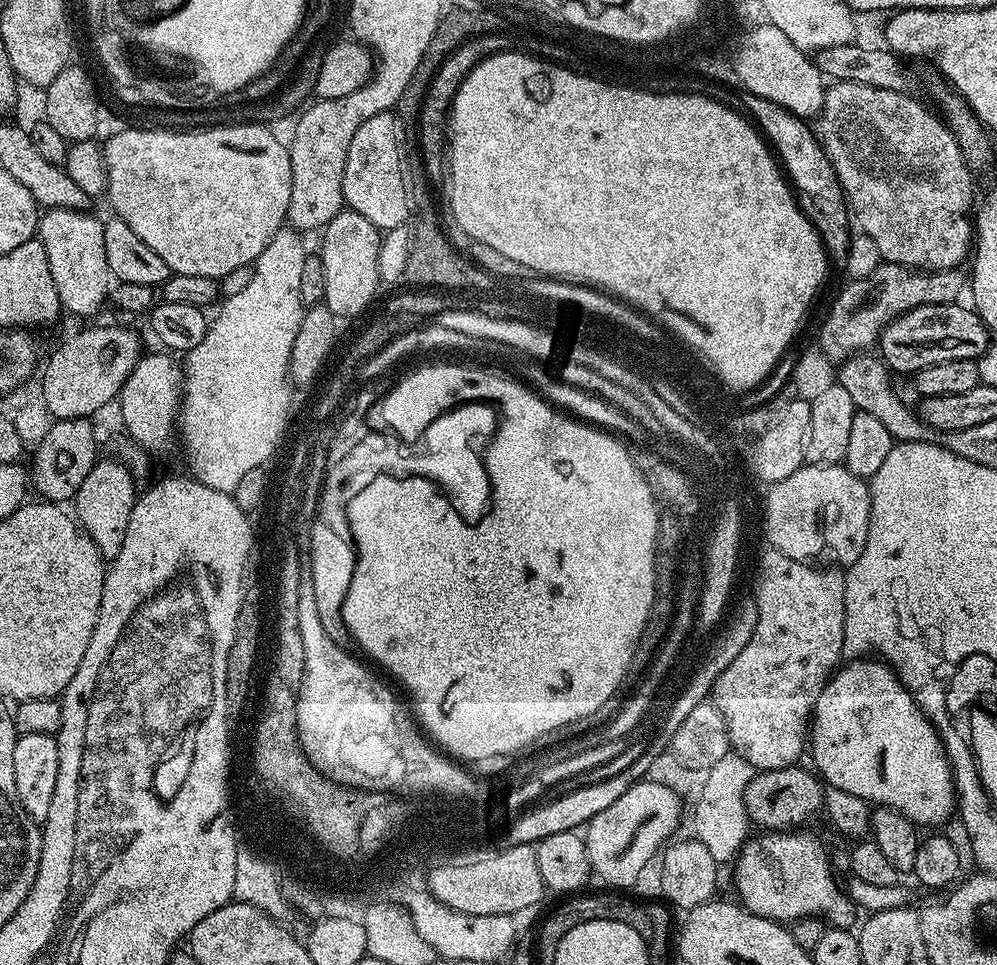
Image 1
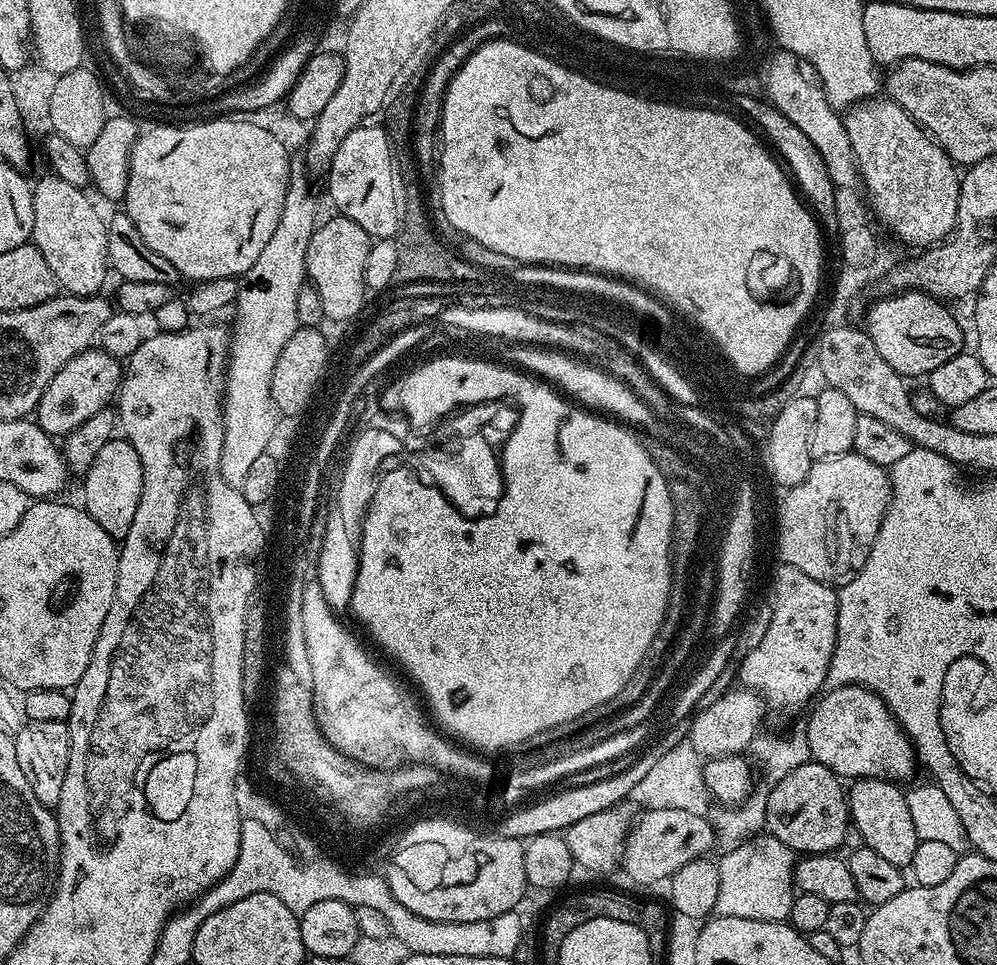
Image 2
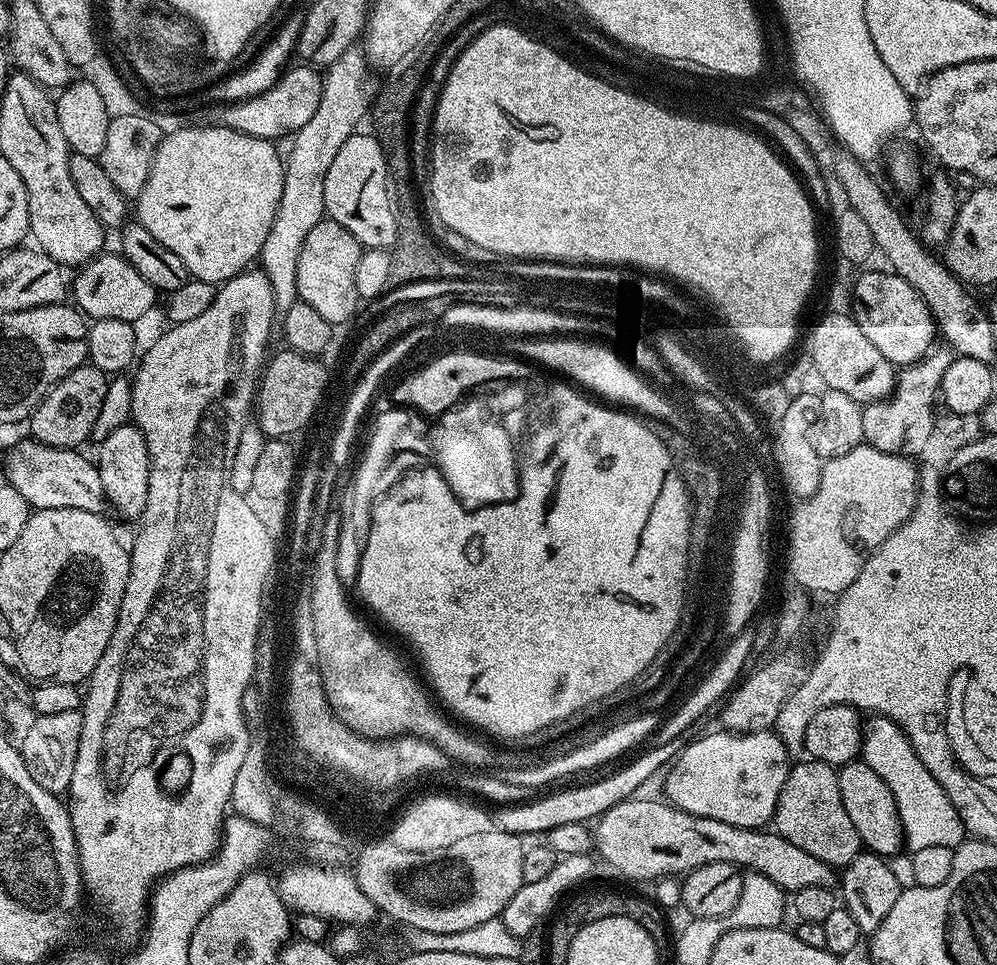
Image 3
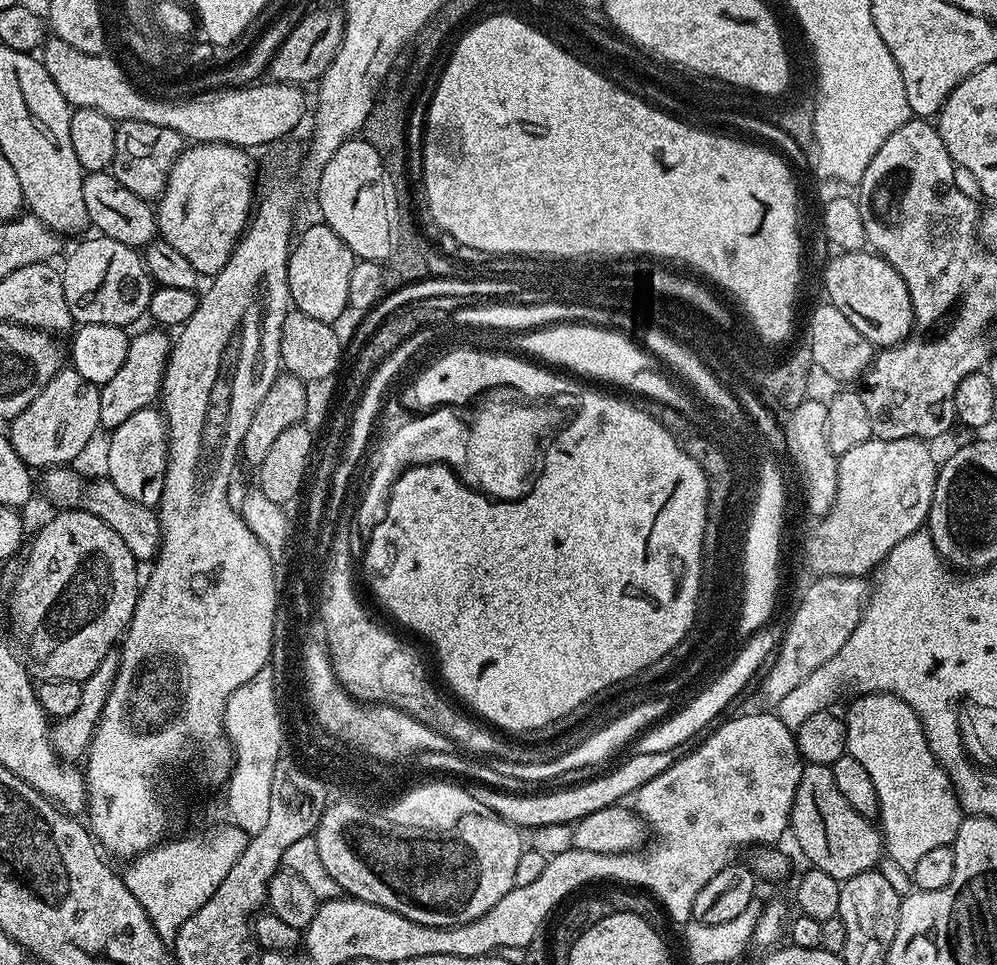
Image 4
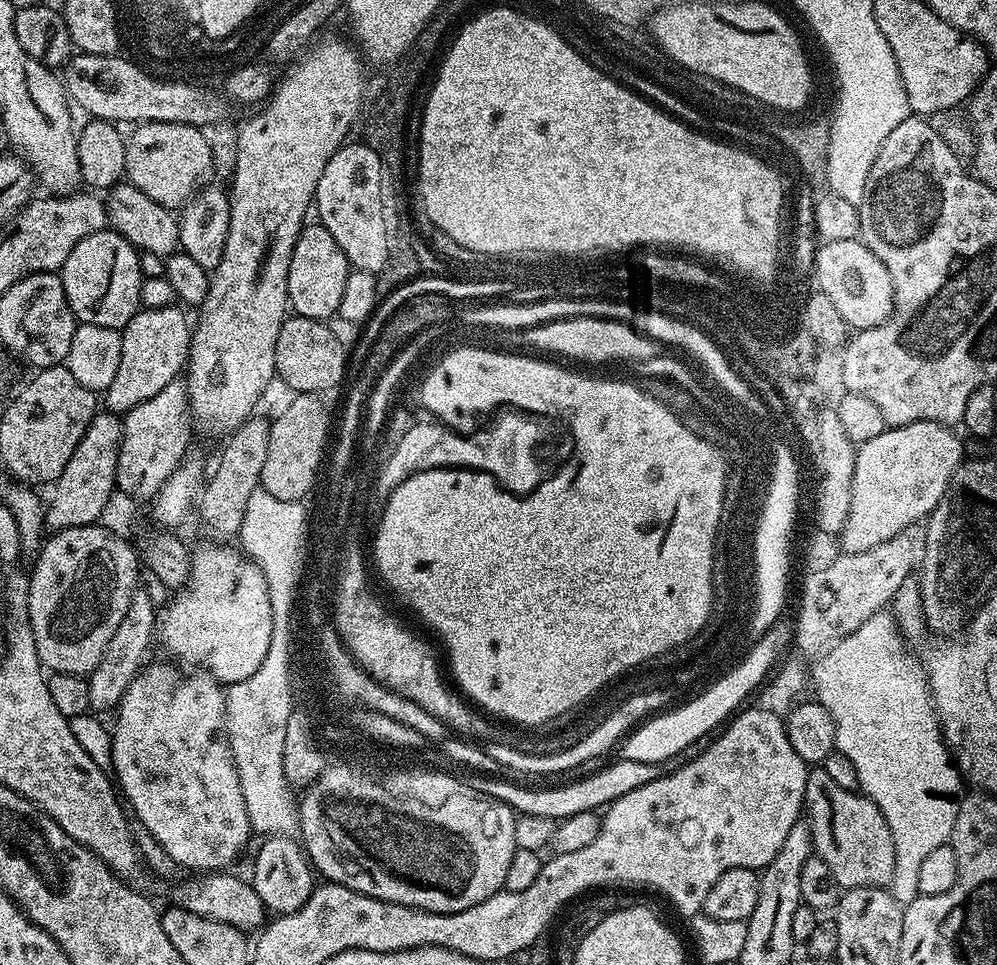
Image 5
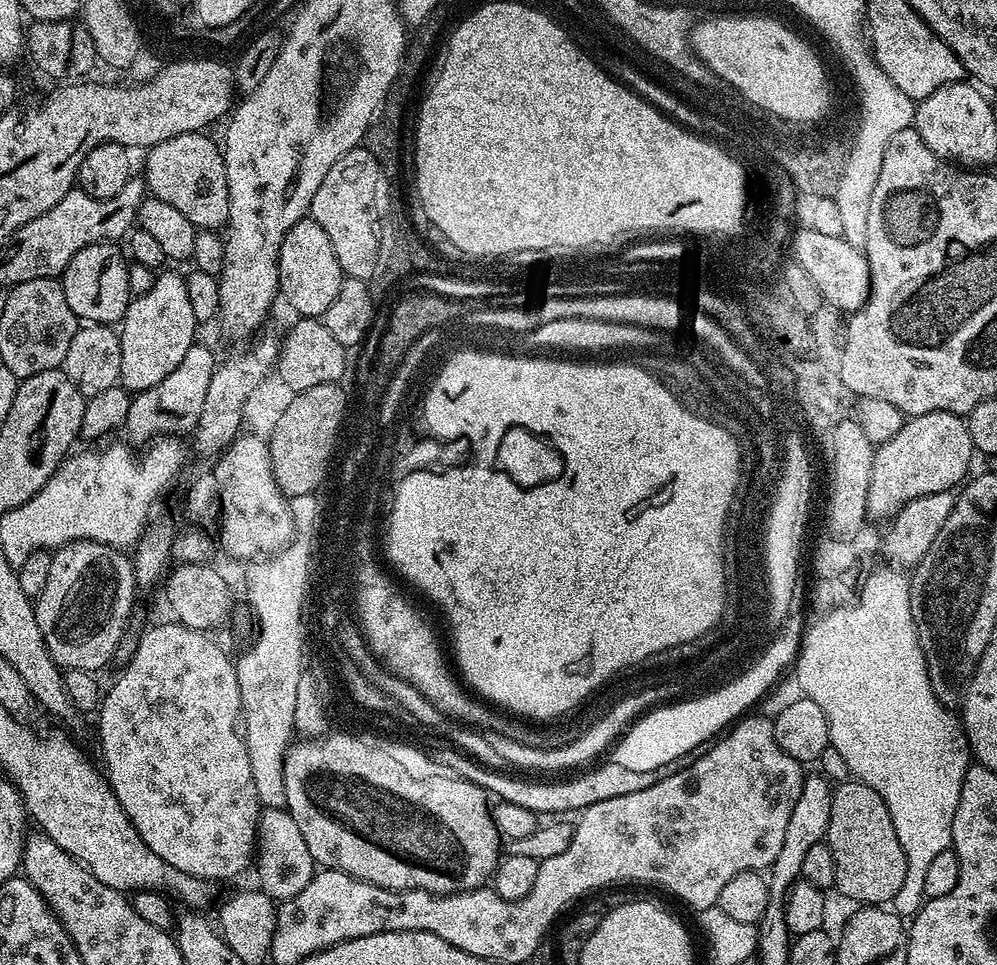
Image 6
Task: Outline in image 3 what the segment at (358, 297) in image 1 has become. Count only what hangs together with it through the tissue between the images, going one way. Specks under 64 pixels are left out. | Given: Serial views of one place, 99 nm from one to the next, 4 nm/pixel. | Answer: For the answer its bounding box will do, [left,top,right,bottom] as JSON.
[296,219,362,326]

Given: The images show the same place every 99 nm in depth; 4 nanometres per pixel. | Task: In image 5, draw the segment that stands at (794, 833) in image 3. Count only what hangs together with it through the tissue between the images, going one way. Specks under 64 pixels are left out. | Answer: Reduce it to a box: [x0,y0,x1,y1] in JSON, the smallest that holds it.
[804,766,894,889]

